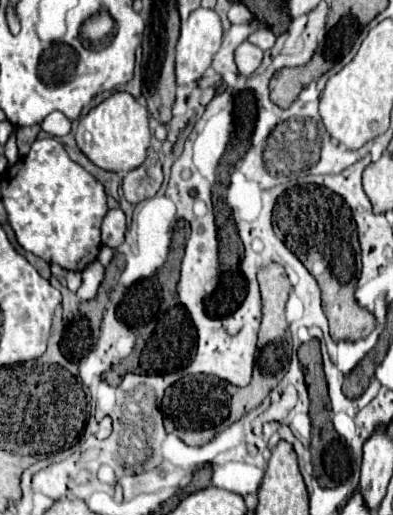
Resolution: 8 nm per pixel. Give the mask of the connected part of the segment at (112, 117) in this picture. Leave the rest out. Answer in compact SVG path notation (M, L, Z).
M113 93L79 119L75 141L83 155L97 167L115 173L131 171L139 167L147 157L147 147L151 143L147 121L147 107L141 107L129 93Z

